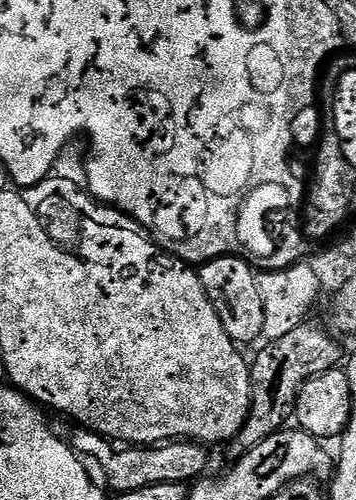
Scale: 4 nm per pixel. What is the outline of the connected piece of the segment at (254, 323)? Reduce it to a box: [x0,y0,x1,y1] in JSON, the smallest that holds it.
[199,255,264,347]

